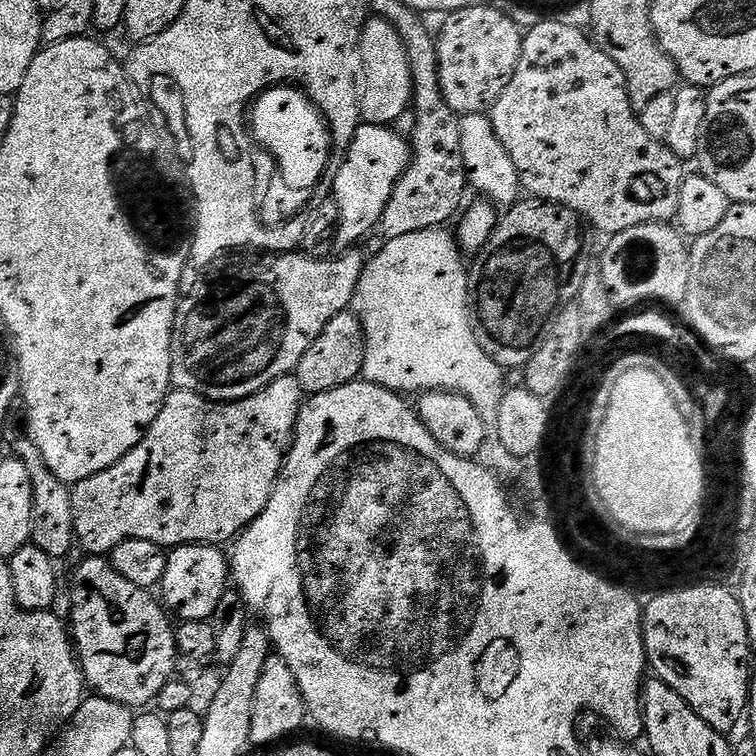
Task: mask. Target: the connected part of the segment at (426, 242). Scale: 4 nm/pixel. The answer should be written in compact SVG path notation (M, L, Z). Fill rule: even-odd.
M447 227L418 230L418 234L404 234L385 243L385 248L364 265L364 273L351 302L364 331L363 379L370 384L388 388L397 394L426 392L456 392L464 396L478 410L485 421L495 421L496 411L506 391L505 369L500 368L478 346L472 329L472 315L468 309L468 274L465 253L457 244L457 237Z

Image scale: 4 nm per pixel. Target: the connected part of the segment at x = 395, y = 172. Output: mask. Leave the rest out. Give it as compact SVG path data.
M361 123L356 129L332 187L332 196L340 211L340 229L336 235L337 249L348 250L359 245L356 243L371 228L375 229L379 225L386 210L386 202L390 202L396 184L408 168L409 159L409 141L399 136L392 127Z

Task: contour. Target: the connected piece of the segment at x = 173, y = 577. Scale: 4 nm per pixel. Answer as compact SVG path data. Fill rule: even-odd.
M180 544L168 552L162 604L173 617L180 616L181 621L215 617L218 602L230 591L230 560L224 551L215 544Z

